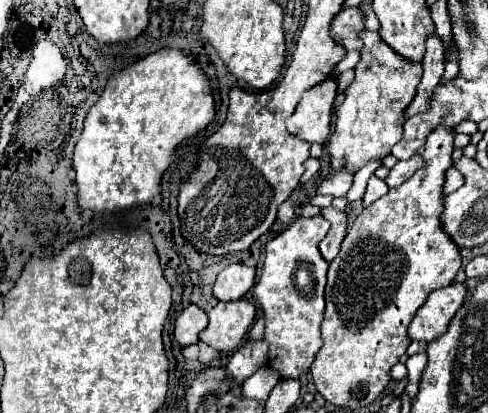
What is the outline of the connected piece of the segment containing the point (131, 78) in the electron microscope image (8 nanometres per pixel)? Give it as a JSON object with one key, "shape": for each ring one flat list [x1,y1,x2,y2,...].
{"shape":[[161,49,161,51,157,51,157,53,151,53,151,55,143,57,143,59,137,61,137,63,129,65,127,69,115,73,115,75,109,79,109,83,107,83,103,95,99,97,99,101,89,109,89,113,87,113,87,117,85,117,85,127,83,127,81,139,79,139,79,143,75,145,75,151,73,151,73,169,75,169,75,173,77,173,75,183,77,183,77,187,79,187,79,201,77,201,77,203,79,203,79,211,91,209,93,213,119,213,119,211,125,211,125,209,133,209,133,207,137,207,137,205,149,205,149,203,153,203,153,199,161,195,161,181,163,181,165,171,169,169,169,165,171,165,173,159,175,159,177,147,179,147,183,141,187,141,187,139,199,135,199,133,203,133,203,131,207,129,207,125,213,121,213,115,215,115,215,105,213,105,213,95,211,95,209,79,207,79,207,75,203,73,203,69,199,67,199,63,197,63,195,59,191,59,189,55,185,55,183,51,177,51,177,49]]}

